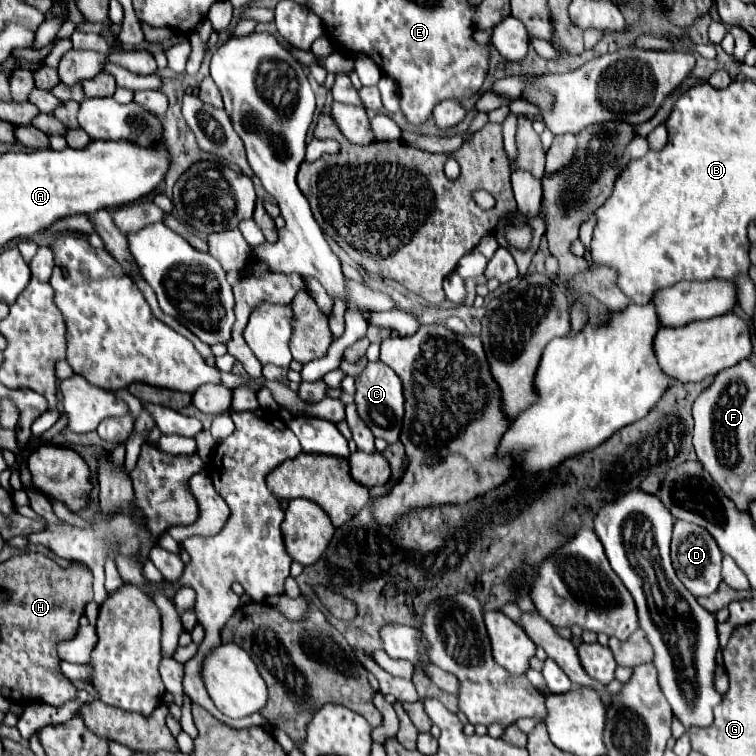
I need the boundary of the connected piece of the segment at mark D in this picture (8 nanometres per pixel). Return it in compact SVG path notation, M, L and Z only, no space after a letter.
M676 521L674 523L674 533L672 533L672 565L678 575L678 579L684 583L684 587L694 595L694 597L706 597L712 595L718 585L722 583L722 573L720 573L720 563L722 563L722 553L712 535L694 523L688 521Z

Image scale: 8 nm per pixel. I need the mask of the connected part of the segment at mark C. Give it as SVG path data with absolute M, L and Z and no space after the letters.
M382 361L368 363L364 373L356 379L356 407L358 415L364 419L364 423L370 427L374 437L384 439L386 443L396 443L402 429L402 417L404 417L404 393L402 393L402 381L400 377Z

